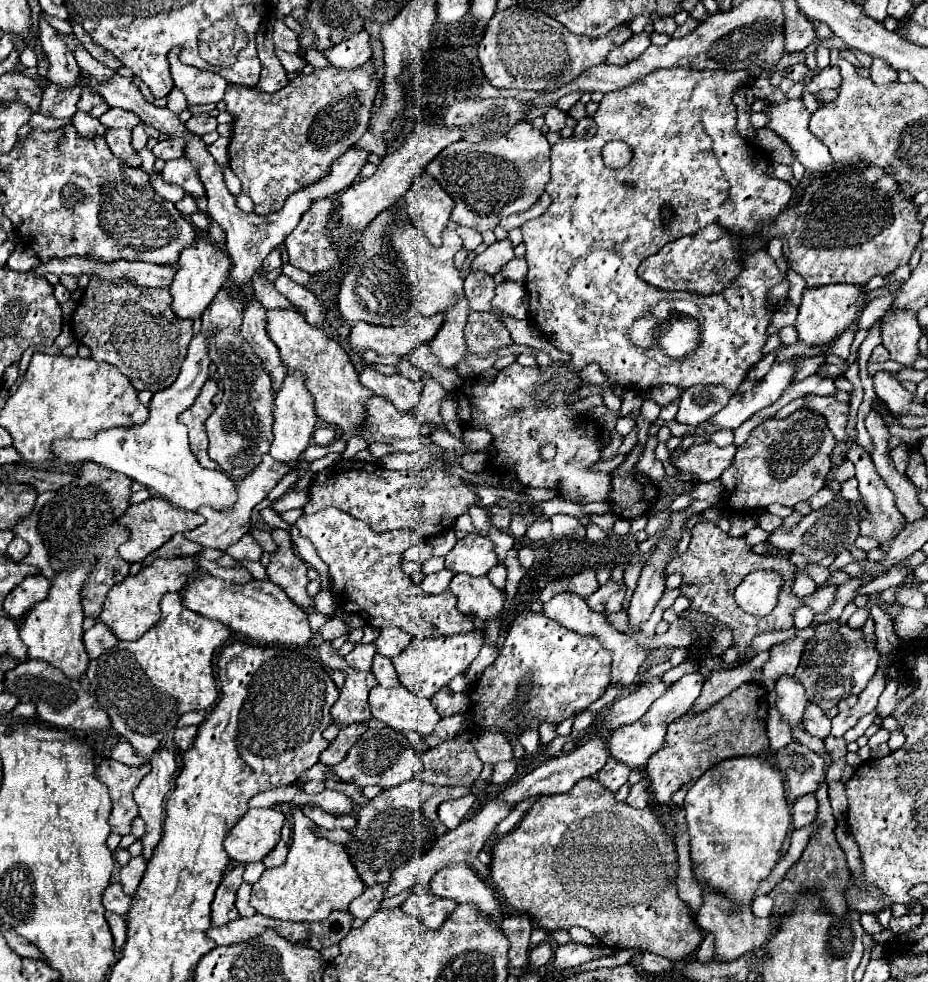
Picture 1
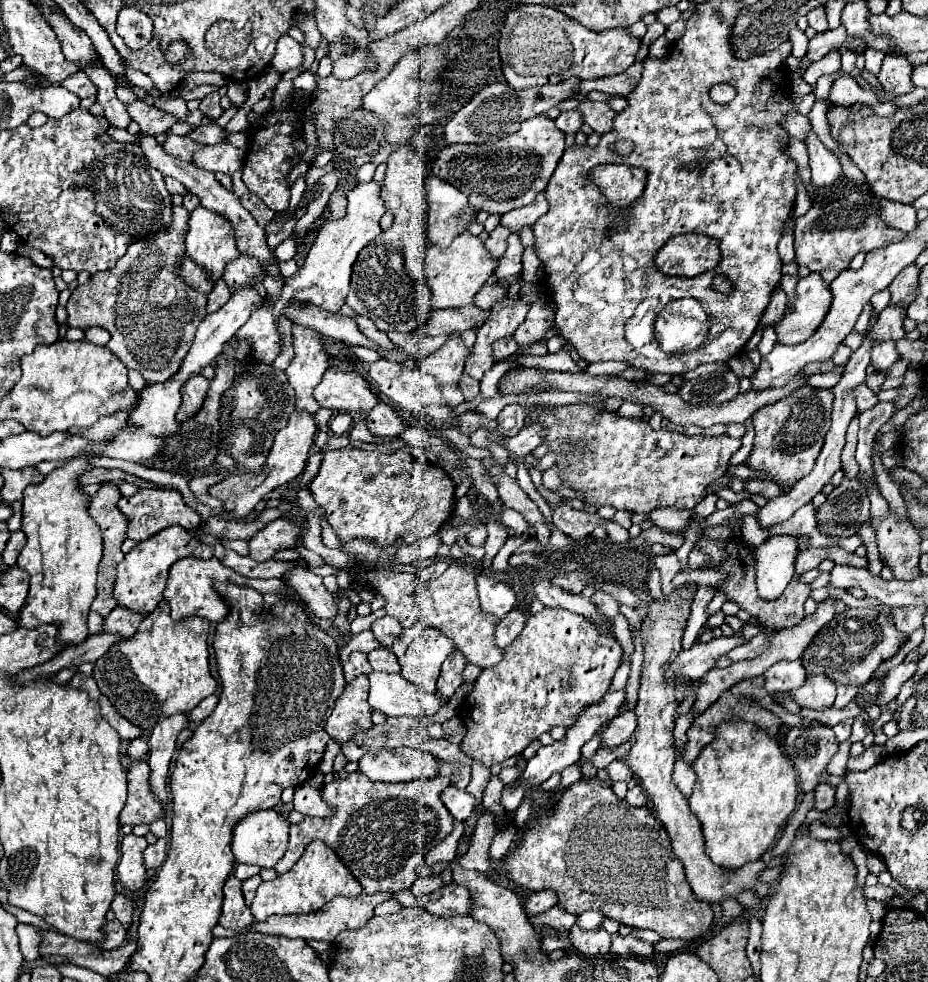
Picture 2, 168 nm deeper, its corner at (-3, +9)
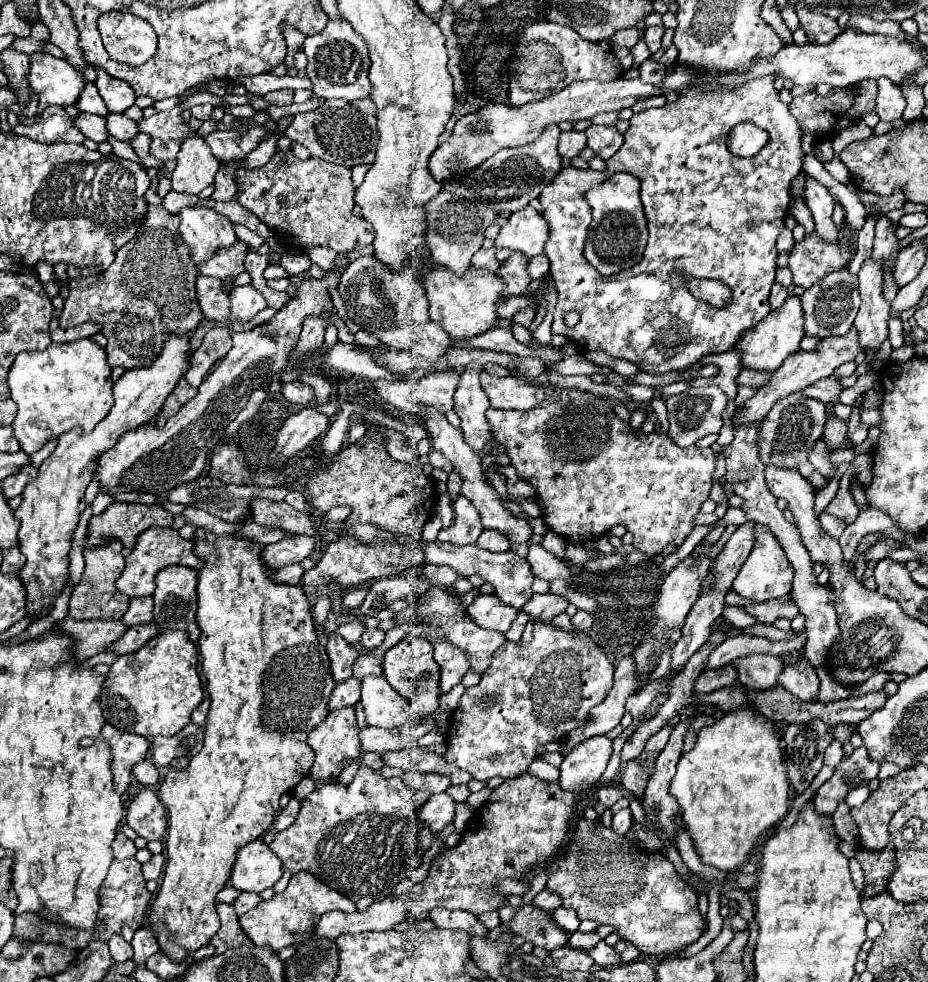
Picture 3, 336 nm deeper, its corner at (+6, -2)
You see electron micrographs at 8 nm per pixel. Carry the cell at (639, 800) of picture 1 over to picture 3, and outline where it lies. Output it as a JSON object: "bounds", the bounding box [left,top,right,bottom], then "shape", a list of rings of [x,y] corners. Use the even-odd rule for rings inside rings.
{"bounds":[612,809,632,833],"shape":[[[620,809],[618,813],[614,813],[614,817],[612,817],[612,829],[616,831],[616,833],[628,833],[628,829],[632,827],[632,813],[630,813],[630,809]]]}

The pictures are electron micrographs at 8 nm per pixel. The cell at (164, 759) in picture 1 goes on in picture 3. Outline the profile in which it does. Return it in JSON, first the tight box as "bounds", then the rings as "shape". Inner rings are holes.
{"bounds":[150,723,204,767],"shape":[[[188,723],[182,731],[178,731],[172,737],[156,735],[152,739],[150,759],[156,767],[164,767],[170,765],[170,761],[176,757],[192,757],[202,749],[202,739],[204,739],[204,729],[196,727],[194,723]]]}

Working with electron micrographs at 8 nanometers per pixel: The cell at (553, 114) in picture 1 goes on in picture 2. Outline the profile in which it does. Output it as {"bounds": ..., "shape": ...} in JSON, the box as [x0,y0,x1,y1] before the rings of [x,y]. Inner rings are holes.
{"bounds":[555,110,583,134],"shape":[[[571,110],[571,112],[561,112],[559,118],[555,120],[557,128],[565,134],[577,134],[581,130],[581,124],[583,124],[583,116],[577,112],[577,110]]]}

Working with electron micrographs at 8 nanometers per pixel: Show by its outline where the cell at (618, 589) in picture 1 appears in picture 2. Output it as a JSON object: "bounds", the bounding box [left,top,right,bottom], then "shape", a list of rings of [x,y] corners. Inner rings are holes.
{"bounds":[589,592,619,618],"shape":[[[595,592],[591,598],[589,598],[593,604],[595,604],[595,608],[601,612],[601,614],[605,614],[607,618],[613,618],[617,612],[619,612],[619,604],[617,604],[617,600],[613,600],[609,594],[605,594],[605,592]]]}

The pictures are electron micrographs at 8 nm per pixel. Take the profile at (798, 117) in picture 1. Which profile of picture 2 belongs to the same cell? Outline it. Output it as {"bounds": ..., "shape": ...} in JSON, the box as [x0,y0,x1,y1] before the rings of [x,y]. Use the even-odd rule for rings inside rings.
{"bounds":[807,132,841,188],"shape":[[[815,132],[809,134],[807,140],[809,150],[809,166],[813,172],[813,184],[817,188],[833,186],[841,176],[841,164],[833,152],[829,152],[815,136]]]}

